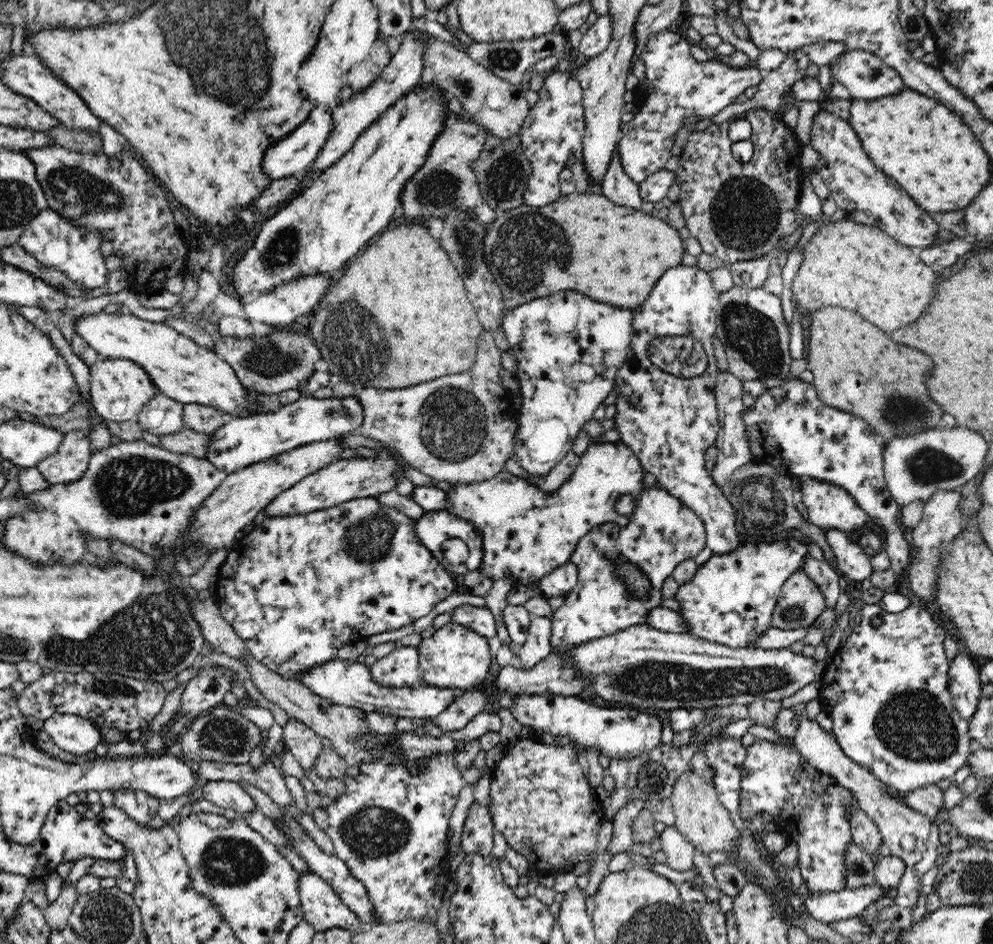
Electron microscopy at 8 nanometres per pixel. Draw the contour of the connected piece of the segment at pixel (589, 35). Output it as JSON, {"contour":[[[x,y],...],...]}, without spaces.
{"contour":[[[609,12],[597,18],[583,34],[577,54],[582,59],[594,58],[607,49],[612,36],[613,18]]]}

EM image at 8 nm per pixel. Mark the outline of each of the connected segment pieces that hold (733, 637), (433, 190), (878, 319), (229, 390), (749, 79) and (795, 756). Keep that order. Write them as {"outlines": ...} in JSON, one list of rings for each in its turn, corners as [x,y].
{"outlines":[[[[788,539],[782,541],[776,541],[770,544],[752,544],[750,542],[742,542],[736,550],[732,550],[732,552],[728,552],[728,554],[712,554],[710,559],[705,562],[704,564],[700,565],[694,576],[691,578],[690,581],[685,582],[684,584],[680,585],[676,596],[676,599],[680,603],[680,610],[678,613],[684,617],[684,621],[686,621],[686,625],[688,625],[688,630],[686,632],[694,635],[695,637],[700,637],[705,641],[716,642],[718,644],[728,646],[730,648],[744,648],[744,647],[756,647],[755,640],[761,635],[766,632],[770,627],[772,627],[773,621],[773,610],[775,609],[776,603],[780,598],[781,588],[796,572],[796,570],[802,570],[802,564],[804,564],[804,556],[808,556],[808,544],[806,541],[798,541],[795,539]]],[[[448,110],[444,118],[444,130],[440,130],[424,164],[413,178],[406,182],[401,193],[406,219],[426,224],[430,218],[444,220],[454,210],[472,213],[473,218],[478,218],[484,224],[490,224],[497,218],[496,212],[484,201],[476,175],[471,169],[471,162],[479,156],[487,136],[487,130],[481,128],[471,118],[456,116]]],[[[849,219],[823,225],[805,245],[804,262],[793,279],[793,300],[800,306],[818,310],[824,306],[844,306],[860,312],[866,320],[892,332],[918,320],[934,298],[938,276],[904,246],[898,246],[886,232]]],[[[100,311],[84,318],[78,319],[75,323],[74,333],[82,336],[85,342],[88,342],[101,358],[130,359],[146,369],[146,373],[158,391],[164,393],[172,400],[180,401],[187,404],[201,404],[214,407],[228,417],[244,417],[246,412],[258,412],[260,405],[256,407],[252,403],[252,399],[248,397],[246,389],[239,378],[236,376],[234,369],[216,355],[213,349],[207,349],[194,343],[190,338],[179,334],[174,328],[166,326],[164,323],[156,323],[148,320],[140,319],[128,311],[118,313],[104,313]]],[[[671,31],[654,33],[637,51],[637,58],[643,60],[646,70],[646,79],[642,84],[644,91],[641,95],[635,91],[632,103],[638,104],[634,118],[621,126],[621,138],[617,149],[620,153],[620,163],[626,174],[636,183],[644,182],[652,173],[664,169],[666,161],[672,156],[672,146],[676,138],[676,132],[684,125],[683,120],[693,114],[702,118],[714,116],[726,106],[734,104],[736,98],[750,86],[756,86],[762,82],[763,72],[755,65],[746,66],[742,69],[732,68],[724,63],[715,60],[699,62],[692,57],[690,46],[692,41],[684,35],[678,35]]],[[[756,740],[748,747],[740,780],[740,815],[745,820],[757,820],[764,816],[776,824],[776,833],[782,834],[788,844],[796,842],[797,865],[809,892],[838,892],[846,889],[846,850],[853,842],[849,826],[849,808],[858,807],[852,791],[838,784],[832,775],[827,775],[810,765],[797,750],[795,744],[785,746],[768,740]]]]}

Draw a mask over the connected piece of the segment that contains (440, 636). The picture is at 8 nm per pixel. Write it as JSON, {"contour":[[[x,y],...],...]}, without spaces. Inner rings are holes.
{"contour":[[[454,621],[437,628],[417,646],[422,683],[446,689],[480,688],[491,679],[490,647],[485,636]]]}

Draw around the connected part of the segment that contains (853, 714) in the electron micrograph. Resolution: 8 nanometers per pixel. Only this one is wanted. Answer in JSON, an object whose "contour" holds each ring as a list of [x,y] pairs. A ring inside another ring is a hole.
{"contour":[[[878,603],[863,604],[860,609],[859,616],[862,617],[861,622],[852,629],[844,646],[838,647],[832,654],[831,659],[827,662],[826,676],[821,681],[822,686],[818,699],[822,703],[822,711],[829,713],[832,717],[834,726],[831,729],[831,734],[848,758],[866,767],[868,771],[872,771],[876,775],[876,778],[879,778],[890,791],[894,791],[896,794],[900,793],[903,795],[909,790],[919,789],[926,785],[938,784],[940,780],[952,780],[956,771],[960,770],[968,762],[970,754],[972,753],[972,750],[970,750],[970,742],[973,739],[969,734],[968,722],[964,721],[958,711],[954,709],[952,696],[949,692],[950,660],[946,656],[946,650],[944,650],[946,630],[944,630],[944,627],[938,621],[932,618],[932,614],[929,611],[912,604],[908,605],[906,610],[898,612],[898,614],[886,612],[880,608]],[[873,615],[881,615],[883,617],[881,626],[875,628],[870,625],[870,618]]]}

